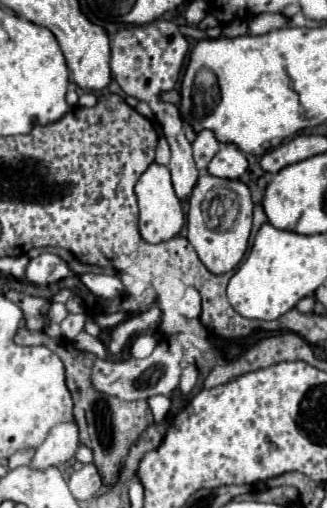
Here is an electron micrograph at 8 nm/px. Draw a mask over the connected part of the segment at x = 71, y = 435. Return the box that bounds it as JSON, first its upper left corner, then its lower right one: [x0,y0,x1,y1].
[30,421,80,469]

